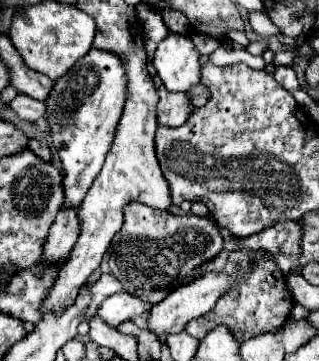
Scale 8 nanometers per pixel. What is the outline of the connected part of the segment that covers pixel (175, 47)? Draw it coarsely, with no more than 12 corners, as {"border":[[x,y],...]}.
{"border":[[169,32],[153,66],[165,88],[201,82],[201,54],[189,36]]}

